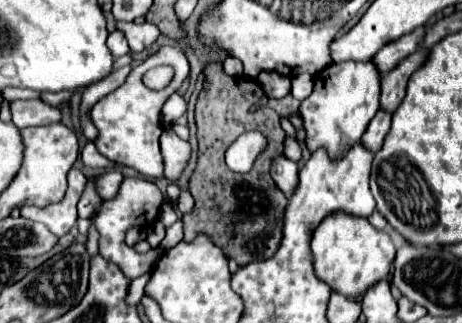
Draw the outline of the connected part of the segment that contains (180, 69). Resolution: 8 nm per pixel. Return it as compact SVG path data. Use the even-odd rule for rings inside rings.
M162 48L158 54L150 56L142 64L134 66L130 76L126 78L126 82L120 88L116 88L114 92L110 92L108 96L104 96L102 100L98 100L98 104L90 112L92 122L98 130L98 136L94 140L98 152L114 162L126 164L128 168L136 170L142 176L148 176L148 178L164 176L160 144L158 144L158 138L164 132L160 112L162 112L162 106L168 100L168 96L180 88L180 84L188 76L188 70L190 70L188 60L180 48ZM156 66L172 66L174 68L174 80L170 80L170 84L162 90L150 90L142 82L142 76L150 68L156 68Z

